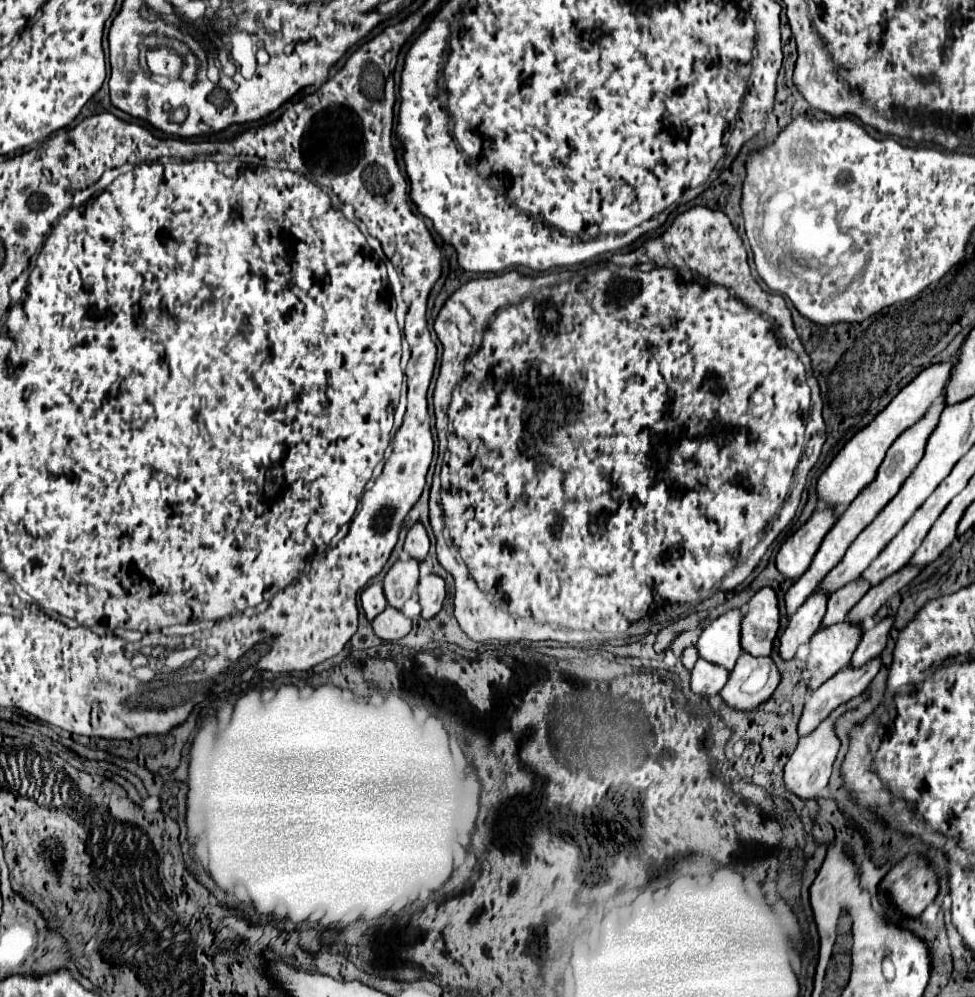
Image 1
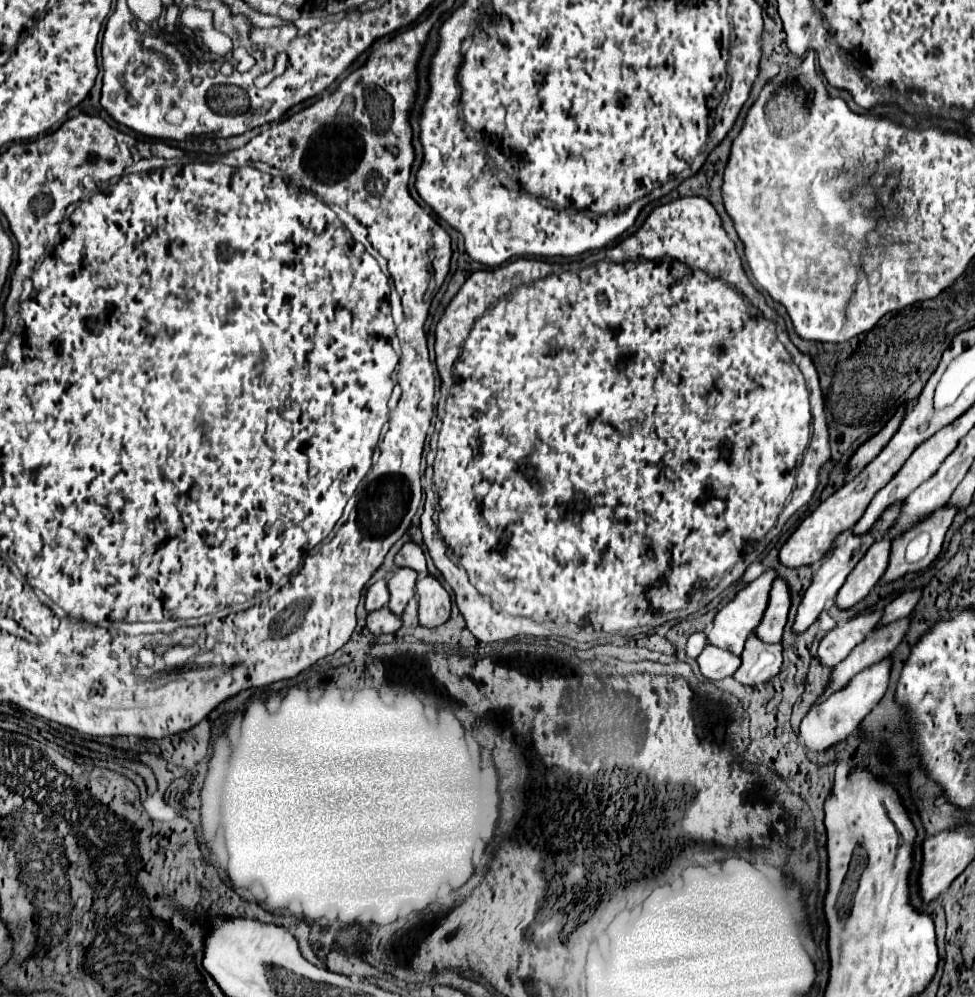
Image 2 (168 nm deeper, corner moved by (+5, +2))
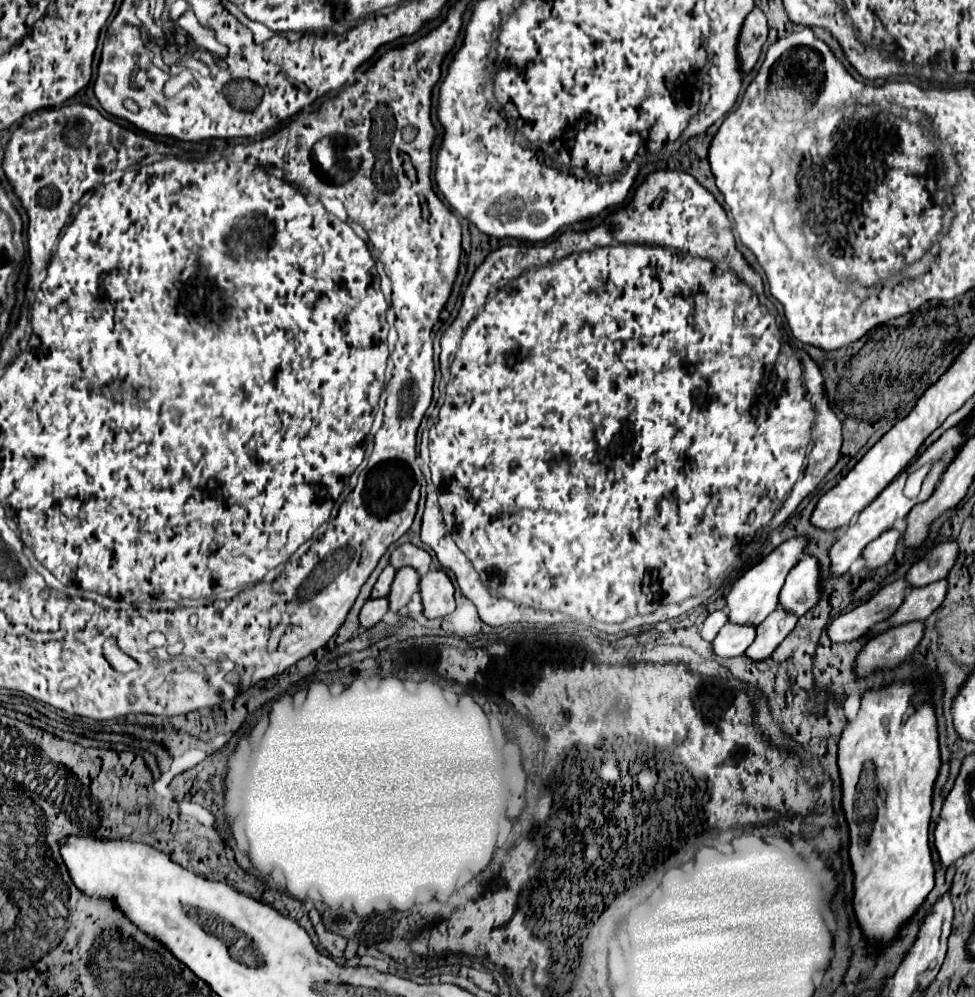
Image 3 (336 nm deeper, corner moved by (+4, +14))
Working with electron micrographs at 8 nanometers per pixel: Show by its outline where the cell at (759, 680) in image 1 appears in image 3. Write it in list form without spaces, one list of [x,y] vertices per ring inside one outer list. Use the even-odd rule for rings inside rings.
[[[778,607],[756,627],[756,639],[746,649],[744,655],[750,657],[752,661],[768,659],[776,651],[776,647],[784,641],[784,637],[794,629],[796,621],[798,621],[796,615],[788,615]]]

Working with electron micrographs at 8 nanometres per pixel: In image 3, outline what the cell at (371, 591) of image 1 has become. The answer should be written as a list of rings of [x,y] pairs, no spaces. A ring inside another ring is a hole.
[[[388,565],[388,567],[380,573],[380,577],[378,577],[378,581],[376,581],[374,589],[372,589],[372,597],[374,597],[374,599],[376,599],[376,597],[388,597],[390,585],[392,585],[392,581],[394,581],[394,573],[396,573],[396,569],[394,569],[392,565]]]

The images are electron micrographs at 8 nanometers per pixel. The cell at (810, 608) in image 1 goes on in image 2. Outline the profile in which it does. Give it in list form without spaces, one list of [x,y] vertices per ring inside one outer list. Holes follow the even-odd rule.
[[[897,501],[895,505],[891,505],[891,509],[887,509],[887,513],[883,513],[883,517],[879,517],[879,521],[875,523],[875,529],[871,529],[871,533],[865,533],[865,537],[859,537],[859,535],[853,535],[853,533],[851,533],[851,535],[845,537],[845,541],[839,541],[839,543],[835,545],[835,549],[827,555],[827,559],[825,559],[825,561],[821,563],[821,567],[815,571],[811,587],[805,591],[805,597],[803,597],[801,605],[799,605],[799,611],[797,611],[797,617],[795,617],[795,625],[793,625],[793,631],[795,631],[795,633],[803,633],[803,631],[819,617],[819,613],[821,613],[823,607],[825,607],[825,603],[827,603],[831,597],[837,595],[837,591],[843,587],[847,575],[849,575],[851,569],[859,563],[859,559],[867,553],[867,549],[869,549],[875,541],[883,539],[885,533],[889,533],[891,525],[895,525],[895,521],[899,519],[901,507],[903,507],[903,501]]]

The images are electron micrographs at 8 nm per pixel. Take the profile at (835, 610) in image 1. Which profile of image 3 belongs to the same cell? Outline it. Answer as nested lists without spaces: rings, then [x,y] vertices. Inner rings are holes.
[[[890,529],[886,533],[882,533],[878,539],[874,539],[872,543],[866,545],[862,557],[864,557],[864,567],[866,569],[878,569],[882,565],[886,565],[892,557],[894,557],[894,549],[896,543],[900,539],[900,531]]]

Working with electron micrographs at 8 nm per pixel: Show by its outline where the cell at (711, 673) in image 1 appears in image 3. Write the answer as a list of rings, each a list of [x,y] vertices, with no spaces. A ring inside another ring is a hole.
[[[726,623],[724,629],[720,629],[716,639],[712,641],[712,649],[718,657],[730,659],[744,655],[744,651],[750,647],[752,641],[754,641],[754,627]]]

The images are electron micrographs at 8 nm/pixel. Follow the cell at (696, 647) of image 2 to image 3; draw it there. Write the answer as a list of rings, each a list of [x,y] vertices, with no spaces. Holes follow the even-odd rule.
[[[714,611],[714,613],[710,613],[710,615],[704,619],[704,623],[702,623],[700,629],[698,629],[698,635],[700,635],[704,641],[712,641],[712,637],[716,637],[716,633],[720,631],[720,627],[722,627],[726,621],[728,621],[726,611]]]

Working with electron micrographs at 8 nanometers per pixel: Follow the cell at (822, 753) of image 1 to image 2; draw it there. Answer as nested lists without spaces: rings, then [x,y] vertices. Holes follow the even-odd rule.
[[[885,657],[883,661],[877,661],[875,665],[863,669],[863,673],[857,673],[843,689],[839,689],[839,693],[833,693],[827,701],[823,701],[823,705],[813,705],[811,711],[803,717],[799,729],[805,745],[811,751],[821,751],[849,737],[885,695],[889,687],[889,673],[891,673],[891,657]]]

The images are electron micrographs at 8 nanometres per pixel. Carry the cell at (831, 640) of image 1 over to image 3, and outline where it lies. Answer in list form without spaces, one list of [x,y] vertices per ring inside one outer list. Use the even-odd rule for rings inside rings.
[[[898,579],[882,587],[876,595],[872,595],[868,601],[860,603],[852,611],[838,615],[826,629],[830,641],[850,643],[862,637],[868,631],[868,627],[888,619],[900,607],[906,591],[908,591],[908,583],[904,579]]]

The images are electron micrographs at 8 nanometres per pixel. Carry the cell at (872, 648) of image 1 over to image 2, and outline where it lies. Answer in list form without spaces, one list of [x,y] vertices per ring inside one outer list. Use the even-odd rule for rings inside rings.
[[[913,589],[913,591],[901,593],[897,599],[893,599],[893,601],[885,607],[885,613],[883,613],[881,623],[885,625],[885,623],[889,623],[889,621],[907,617],[907,615],[915,609],[915,605],[919,603],[919,597],[921,597],[921,589]]]

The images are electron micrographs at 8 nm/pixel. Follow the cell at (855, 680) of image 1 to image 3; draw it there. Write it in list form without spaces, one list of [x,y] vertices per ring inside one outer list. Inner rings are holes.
[[[940,579],[934,585],[926,585],[920,589],[910,589],[904,597],[904,603],[900,605],[900,609],[888,617],[888,621],[880,621],[878,625],[870,627],[866,633],[866,639],[874,639],[880,633],[892,629],[892,627],[900,627],[904,623],[910,621],[924,621],[932,609],[936,609],[940,605],[940,601],[944,601],[944,593],[946,593],[946,581]]]

